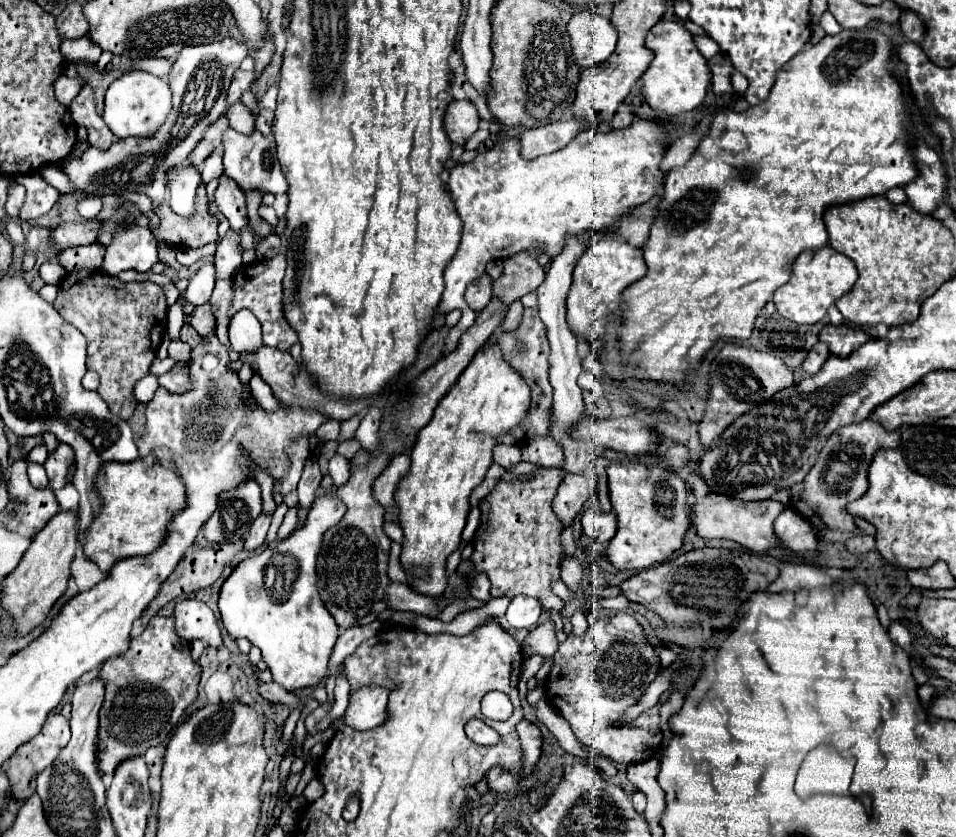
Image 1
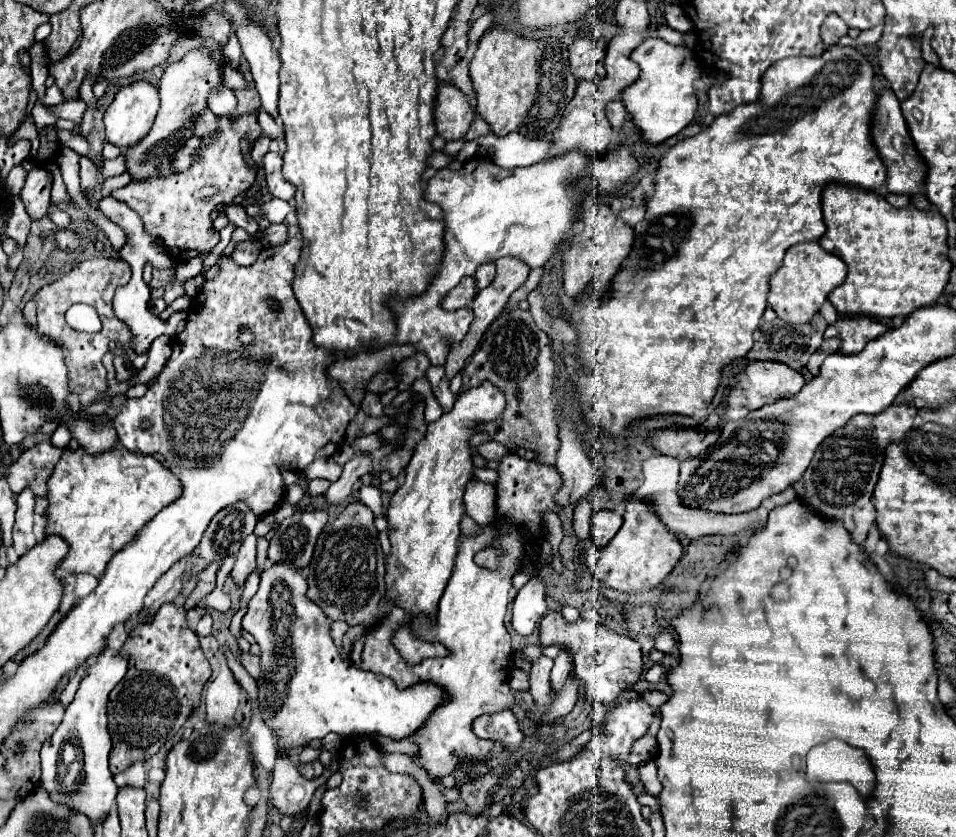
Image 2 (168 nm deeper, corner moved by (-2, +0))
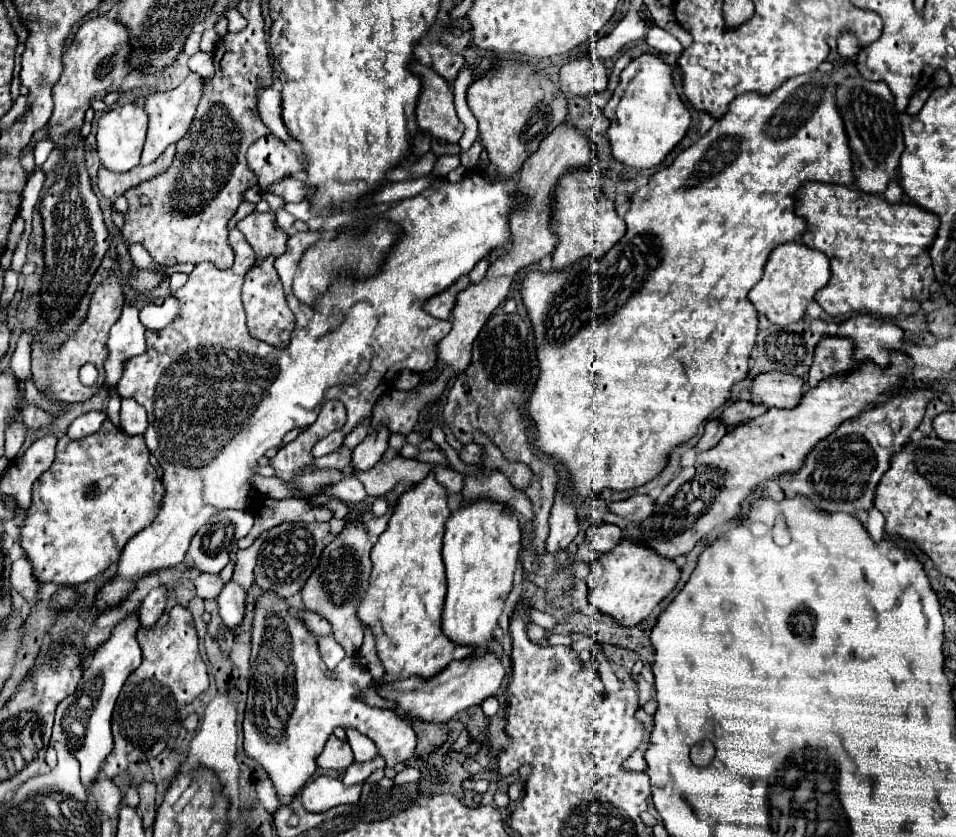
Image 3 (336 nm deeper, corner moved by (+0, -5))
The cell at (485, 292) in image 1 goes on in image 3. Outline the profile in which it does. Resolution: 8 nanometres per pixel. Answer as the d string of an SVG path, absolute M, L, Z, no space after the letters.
M464 275L462 279L458 279L456 283L452 283L446 291L434 295L430 301L424 303L424 311L430 313L432 317L438 317L438 319L450 319L452 315L452 309L454 309L454 303L456 303L456 295L466 289L470 285L470 277Z

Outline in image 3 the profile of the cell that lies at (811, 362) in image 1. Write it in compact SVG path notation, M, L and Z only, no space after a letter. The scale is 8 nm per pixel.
M840 335L824 337L816 345L808 385L816 387L828 377L850 373L850 369L854 369L854 341Z

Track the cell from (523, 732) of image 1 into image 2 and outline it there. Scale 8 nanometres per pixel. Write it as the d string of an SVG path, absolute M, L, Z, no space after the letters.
M504 710L502 714L494 716L480 716L472 724L474 734L488 734L490 740L498 740L502 748L510 752L518 752L524 744L524 732L520 730L520 722L510 710Z

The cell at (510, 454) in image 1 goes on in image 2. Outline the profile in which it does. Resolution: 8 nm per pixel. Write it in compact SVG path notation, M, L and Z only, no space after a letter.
M486 442L486 444L480 444L478 446L478 454L486 460L500 460L504 454L508 454L508 448L500 442Z

